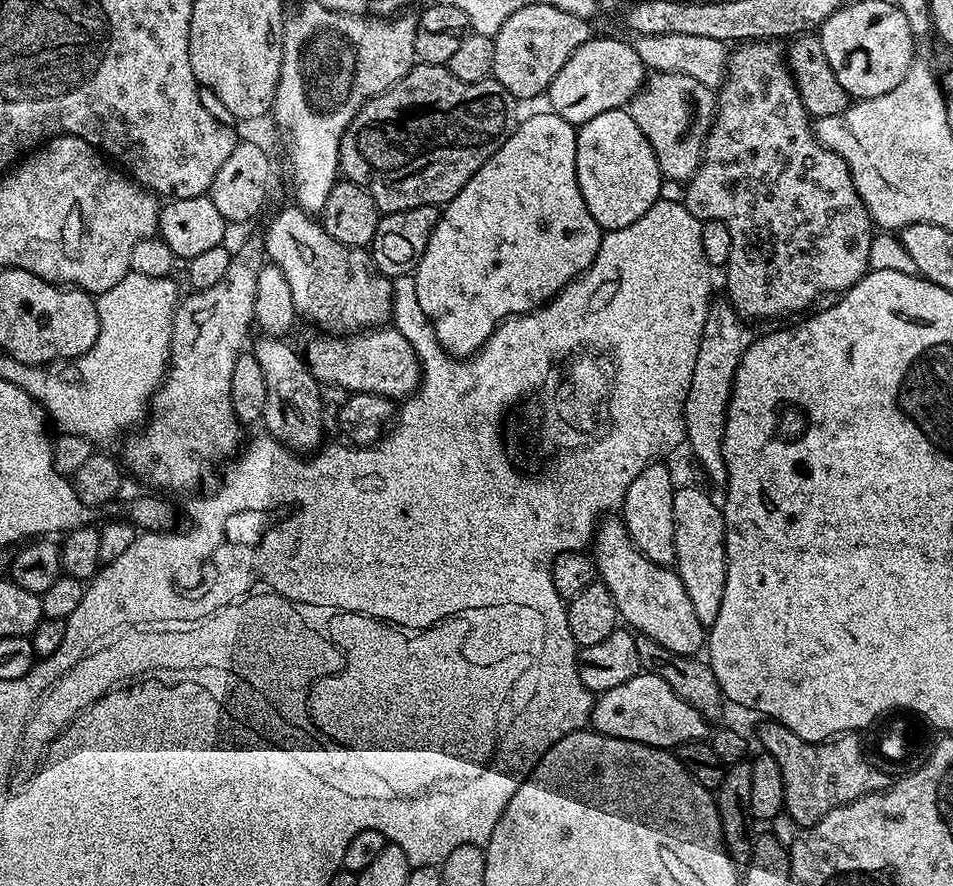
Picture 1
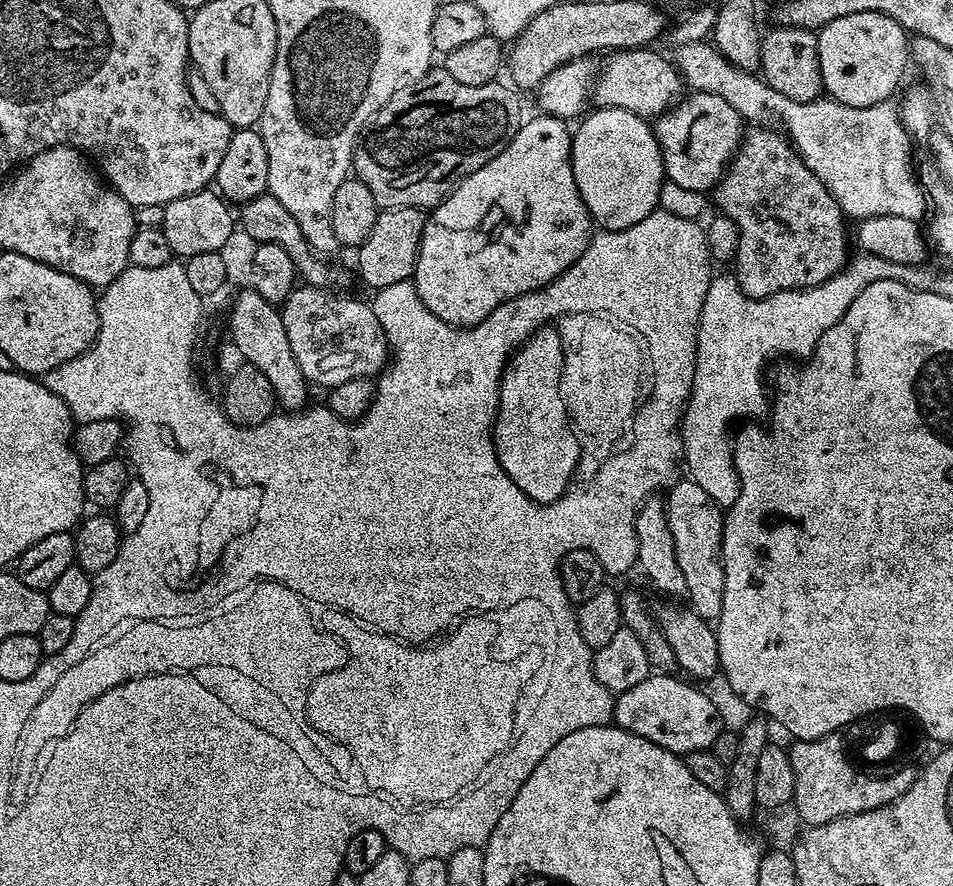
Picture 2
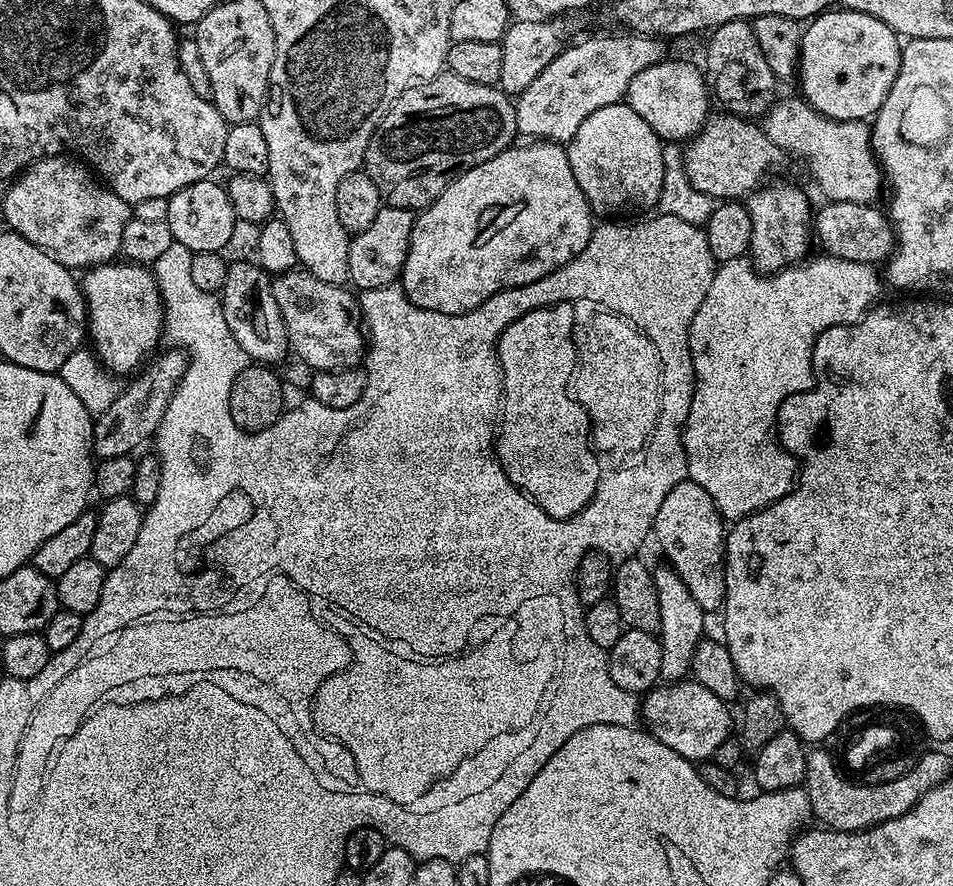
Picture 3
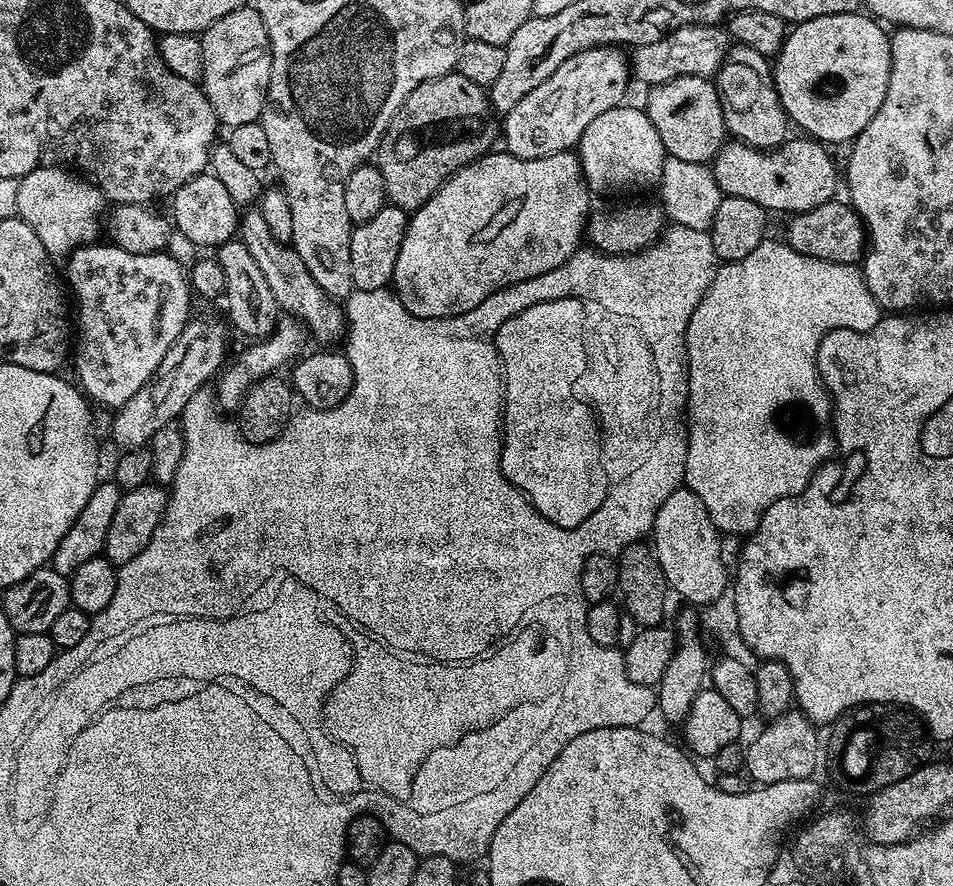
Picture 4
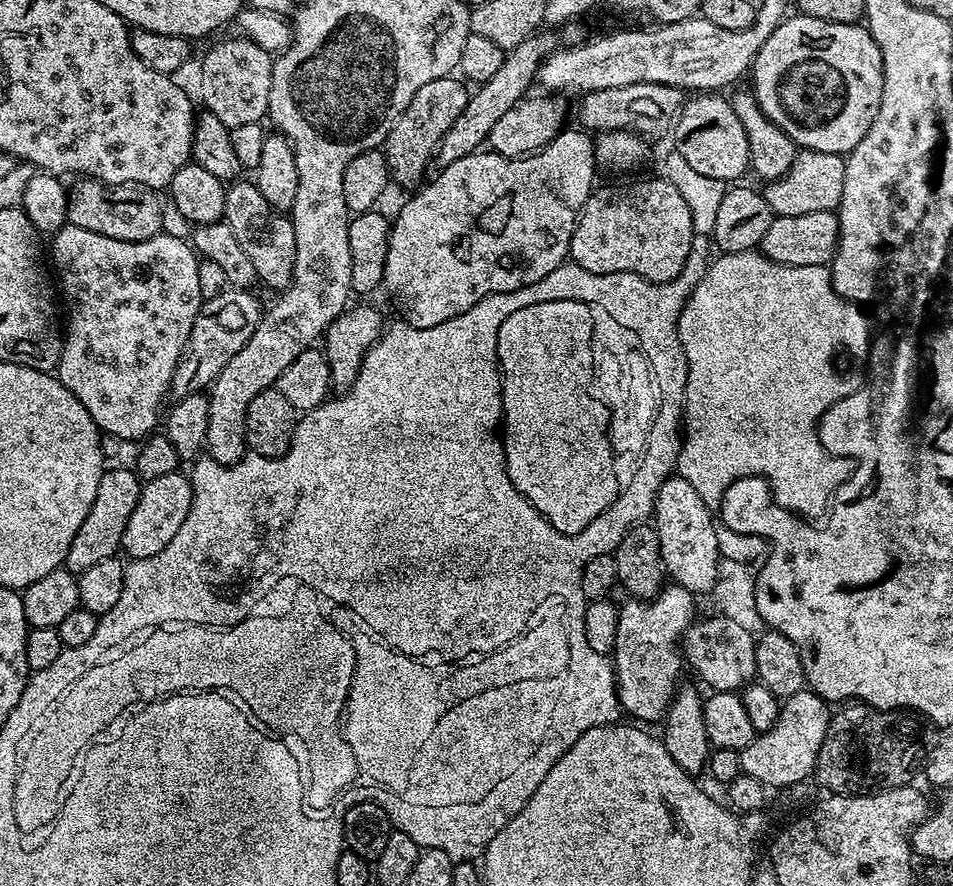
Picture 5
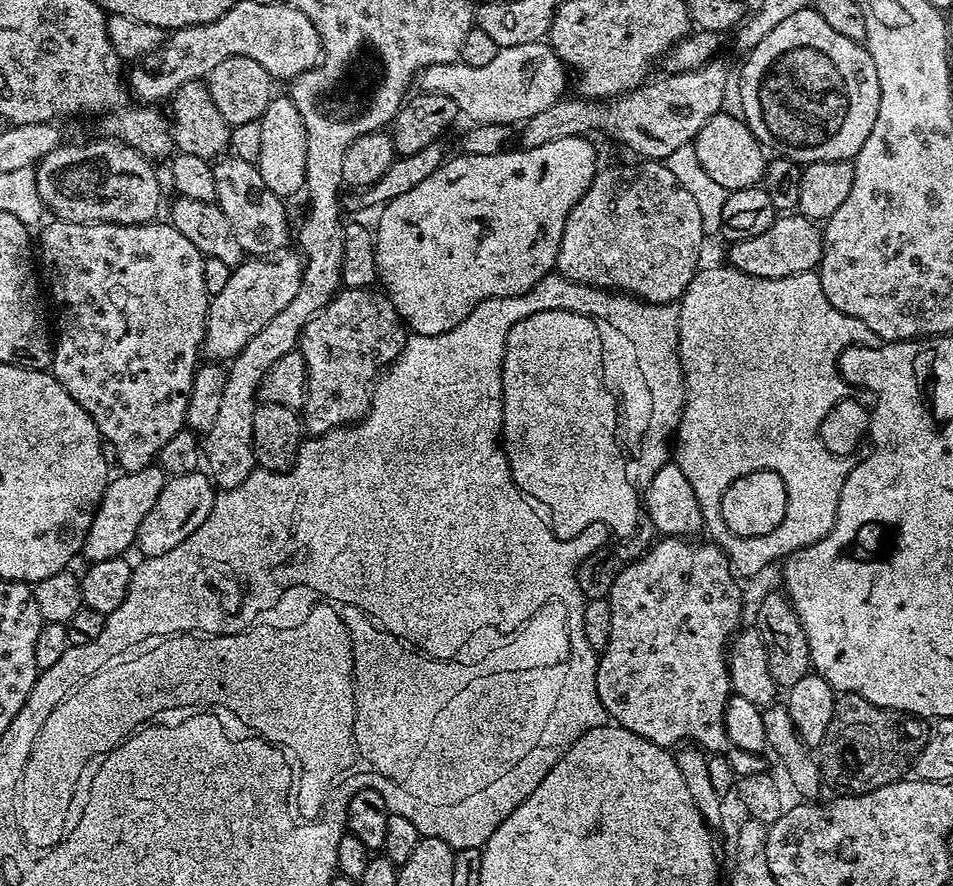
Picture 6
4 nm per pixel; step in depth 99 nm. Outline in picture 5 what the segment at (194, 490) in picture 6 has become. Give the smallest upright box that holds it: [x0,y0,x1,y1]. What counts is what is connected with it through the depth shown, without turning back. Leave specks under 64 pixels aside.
[120,470,192,560]

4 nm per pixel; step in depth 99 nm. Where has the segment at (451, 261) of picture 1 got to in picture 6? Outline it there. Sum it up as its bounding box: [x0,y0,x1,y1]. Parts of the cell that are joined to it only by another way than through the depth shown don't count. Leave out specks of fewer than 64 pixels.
[374,136,598,336]

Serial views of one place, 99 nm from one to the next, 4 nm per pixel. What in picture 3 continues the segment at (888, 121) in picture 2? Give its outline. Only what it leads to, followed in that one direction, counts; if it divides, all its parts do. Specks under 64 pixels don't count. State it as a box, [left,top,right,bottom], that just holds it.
[762,99,882,204]

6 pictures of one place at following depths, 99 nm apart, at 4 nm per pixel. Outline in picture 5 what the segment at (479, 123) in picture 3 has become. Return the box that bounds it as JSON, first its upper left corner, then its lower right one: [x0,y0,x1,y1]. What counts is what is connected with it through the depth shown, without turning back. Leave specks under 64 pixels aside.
[382,76,470,185]

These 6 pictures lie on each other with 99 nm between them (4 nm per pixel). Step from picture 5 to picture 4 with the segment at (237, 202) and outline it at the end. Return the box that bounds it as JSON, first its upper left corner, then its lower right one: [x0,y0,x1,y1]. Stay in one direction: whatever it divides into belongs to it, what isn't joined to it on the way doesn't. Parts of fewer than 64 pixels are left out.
[238,210,346,340]

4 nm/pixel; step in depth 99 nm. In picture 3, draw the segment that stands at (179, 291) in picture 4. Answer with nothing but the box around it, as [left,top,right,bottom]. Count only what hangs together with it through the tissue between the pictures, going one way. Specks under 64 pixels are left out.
[82,262,164,374]

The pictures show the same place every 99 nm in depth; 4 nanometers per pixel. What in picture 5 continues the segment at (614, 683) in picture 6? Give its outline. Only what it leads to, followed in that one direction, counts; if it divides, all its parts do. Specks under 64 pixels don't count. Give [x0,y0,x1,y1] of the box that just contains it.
[614,586,697,721]

